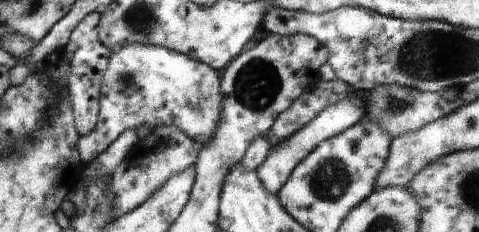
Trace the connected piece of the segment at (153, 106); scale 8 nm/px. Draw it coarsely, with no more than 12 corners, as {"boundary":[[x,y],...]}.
{"boundary":[[141,43],[111,50],[87,163],[128,129],[174,125],[208,145],[218,73]]}

